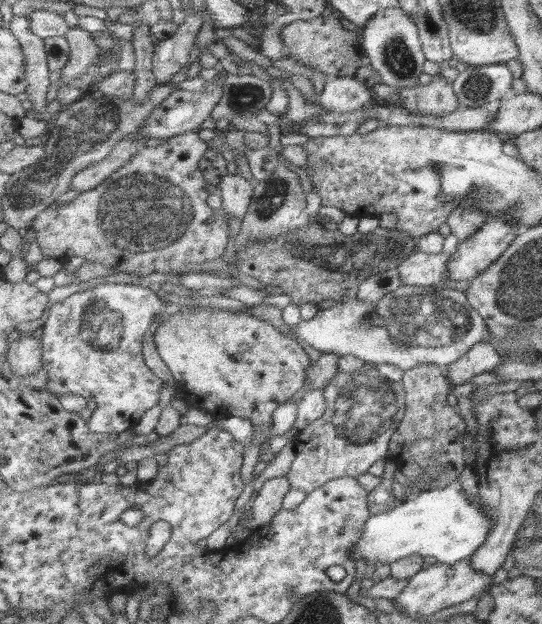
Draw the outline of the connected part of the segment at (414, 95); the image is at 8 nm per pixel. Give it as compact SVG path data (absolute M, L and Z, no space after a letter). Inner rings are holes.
M435 74L426 85L401 89L398 94L401 105L419 115L439 117L457 109L457 98L450 84Z

